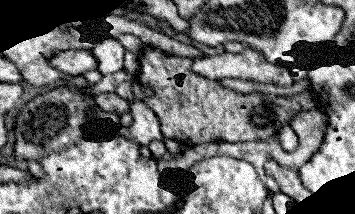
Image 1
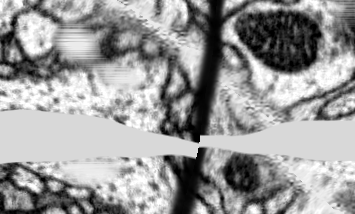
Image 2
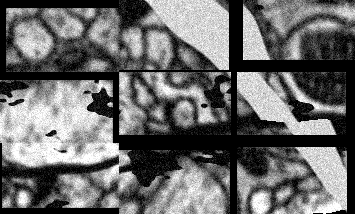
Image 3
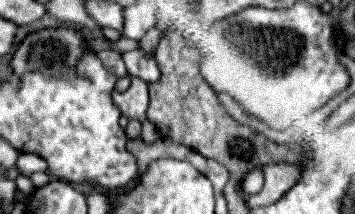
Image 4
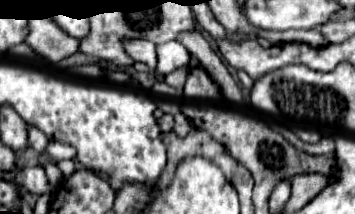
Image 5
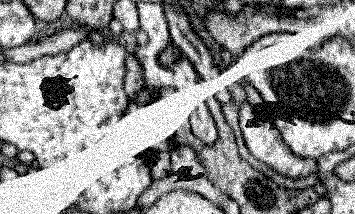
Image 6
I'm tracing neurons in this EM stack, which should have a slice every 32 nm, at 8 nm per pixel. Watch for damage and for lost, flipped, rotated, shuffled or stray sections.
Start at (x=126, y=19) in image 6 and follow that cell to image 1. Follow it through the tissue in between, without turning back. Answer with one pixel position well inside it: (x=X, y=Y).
(x=71, y=63)

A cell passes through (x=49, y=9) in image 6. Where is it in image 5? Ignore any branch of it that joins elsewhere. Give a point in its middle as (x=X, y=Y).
(x=46, y=38)

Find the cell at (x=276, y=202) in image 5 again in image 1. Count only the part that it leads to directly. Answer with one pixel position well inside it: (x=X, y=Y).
(x=288, y=137)

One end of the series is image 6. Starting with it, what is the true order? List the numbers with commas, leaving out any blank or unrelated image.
6, 3, 2, 5, 4, 1

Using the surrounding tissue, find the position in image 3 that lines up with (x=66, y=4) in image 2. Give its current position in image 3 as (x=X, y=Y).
(x=57, y=18)

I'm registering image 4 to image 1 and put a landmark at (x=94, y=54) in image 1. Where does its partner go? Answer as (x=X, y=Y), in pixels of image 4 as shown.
(x=122, y=12)

